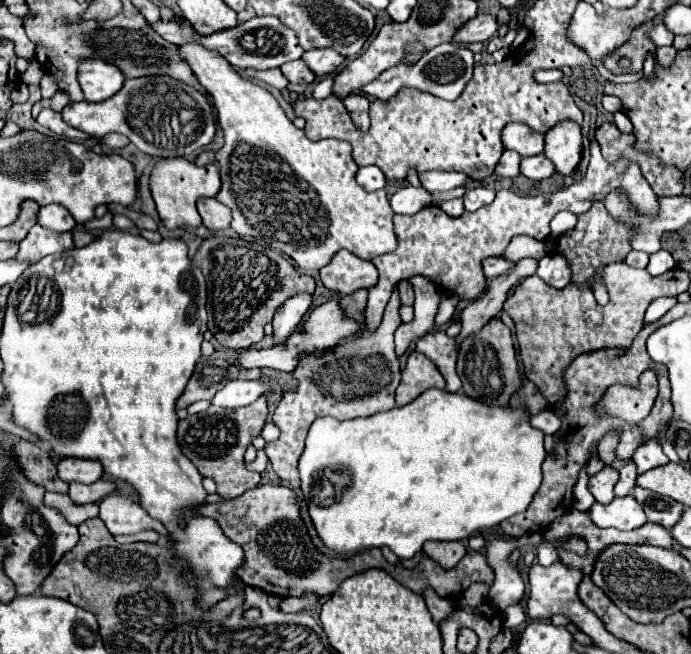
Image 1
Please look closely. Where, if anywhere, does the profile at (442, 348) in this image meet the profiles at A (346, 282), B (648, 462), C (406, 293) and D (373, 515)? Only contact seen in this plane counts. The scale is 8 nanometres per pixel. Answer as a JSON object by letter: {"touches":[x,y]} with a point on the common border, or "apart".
{"A":"apart","B":"apart","C":"apart","D":{"touches":[451,391]}}

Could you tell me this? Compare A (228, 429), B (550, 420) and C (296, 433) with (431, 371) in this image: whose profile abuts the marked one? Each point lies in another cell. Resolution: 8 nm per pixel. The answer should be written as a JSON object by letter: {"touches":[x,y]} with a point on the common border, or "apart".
{"A":"apart","B":"apart","C":{"touches":[397,387]}}

